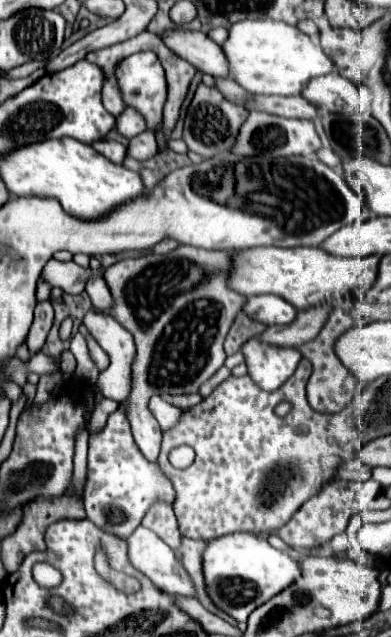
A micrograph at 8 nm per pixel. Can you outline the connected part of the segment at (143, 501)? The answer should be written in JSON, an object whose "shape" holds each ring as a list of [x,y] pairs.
{"shape":[[[118,407],[114,413],[110,413],[102,431],[90,433],[88,477],[84,487],[84,505],[88,519],[100,529],[104,527],[108,533],[128,537],[142,523],[148,509],[158,501],[174,507],[176,489],[164,471],[160,471],[158,463],[146,463],[140,449],[136,449],[128,419]]]}

